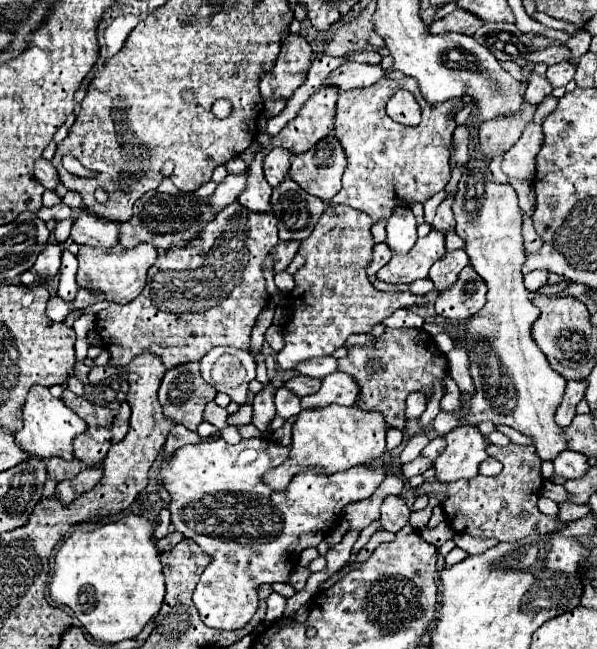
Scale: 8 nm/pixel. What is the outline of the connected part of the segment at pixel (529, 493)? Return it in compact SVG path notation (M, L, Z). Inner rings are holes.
M510 444L506 448L490 446L488 454L502 462L502 472L498 476L476 476L472 480L458 482L424 482L414 488L416 496L424 494L446 494L446 500L440 504L450 528L456 534L470 534L482 538L496 538L500 542L514 542L528 534L546 534L554 530L562 530L572 522L562 522L560 518L546 516L538 510L536 500L542 488L540 474L540 458L534 446L518 446Z

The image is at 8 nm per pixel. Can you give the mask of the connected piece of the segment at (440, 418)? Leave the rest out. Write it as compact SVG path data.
M440 412L440 414L436 416L436 420L432 422L432 426L434 426L434 434L436 434L436 436L444 436L444 434L448 434L452 428L456 428L458 424L456 424L454 416Z

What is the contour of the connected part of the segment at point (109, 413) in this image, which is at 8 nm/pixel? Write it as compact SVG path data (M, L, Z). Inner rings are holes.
M64 388L64 396L62 396L62 402L72 408L78 416L84 418L84 422L88 424L88 430L78 434L78 438L74 438L74 458L82 460L84 464L88 466L94 466L94 464L100 464L104 458L106 458L106 452L112 444L120 442L126 432L128 432L128 418L130 418L130 406L126 402L122 402L122 408L118 410L110 410L110 408L102 408L102 406L96 406L92 402L88 402L86 398L82 396L76 396L70 388Z

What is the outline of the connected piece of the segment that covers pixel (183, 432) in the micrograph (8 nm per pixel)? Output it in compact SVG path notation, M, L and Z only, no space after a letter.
M176 424L164 444L164 456L170 456L172 452L176 452L178 448L186 446L186 444L196 444L200 440L200 436L196 432L190 432L188 428L182 428L182 424Z

